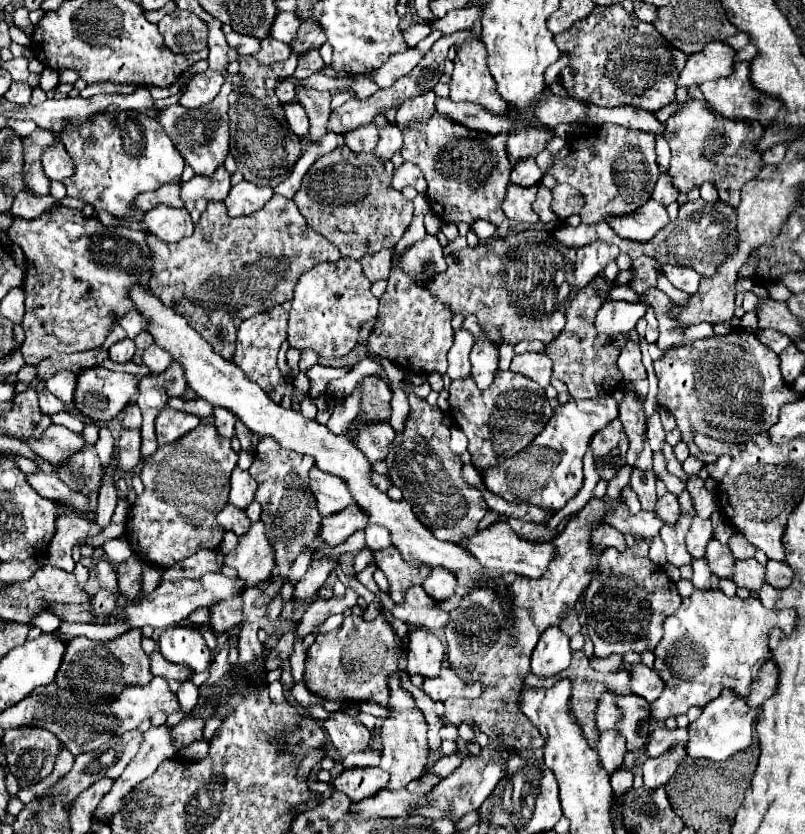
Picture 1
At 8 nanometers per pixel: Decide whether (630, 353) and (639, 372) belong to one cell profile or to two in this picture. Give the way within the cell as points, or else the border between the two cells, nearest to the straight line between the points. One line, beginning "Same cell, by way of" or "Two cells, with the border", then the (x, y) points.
Same cell, by way of (636, 362)

